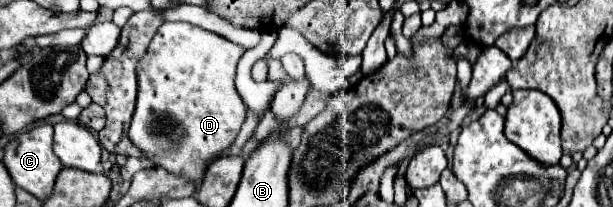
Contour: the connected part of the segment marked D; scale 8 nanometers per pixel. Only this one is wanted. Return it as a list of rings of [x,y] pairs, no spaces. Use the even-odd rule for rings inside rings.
[[[192,23],[160,25],[148,53],[138,63],[138,103],[128,129],[128,139],[144,153],[146,159],[168,173],[192,179],[192,183],[202,181],[210,161],[234,143],[246,117],[246,105],[234,87],[236,65],[244,51],[246,47]]]

